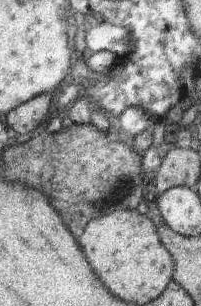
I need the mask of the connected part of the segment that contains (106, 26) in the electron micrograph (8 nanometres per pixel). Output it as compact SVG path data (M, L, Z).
M100 19L93 20L93 27L86 32L85 41L94 53L109 50L121 58L134 49L130 29Z

